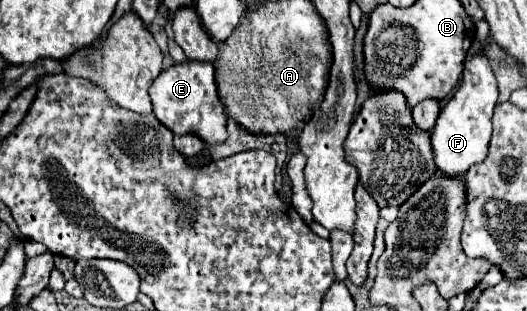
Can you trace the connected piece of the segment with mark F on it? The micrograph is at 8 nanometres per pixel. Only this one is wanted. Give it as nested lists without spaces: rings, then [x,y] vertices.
[[[486,21],[476,23],[476,39],[482,43],[482,49],[478,55],[474,55],[472,59],[466,61],[462,85],[440,109],[436,125],[432,127],[432,153],[436,159],[436,169],[442,177],[466,175],[466,171],[472,165],[484,161],[484,157],[488,153],[488,143],[490,143],[490,135],[492,135],[492,115],[494,115],[494,107],[498,103],[498,87],[496,87],[496,77],[490,69],[488,57],[484,53],[486,39],[488,39],[488,23]]]

